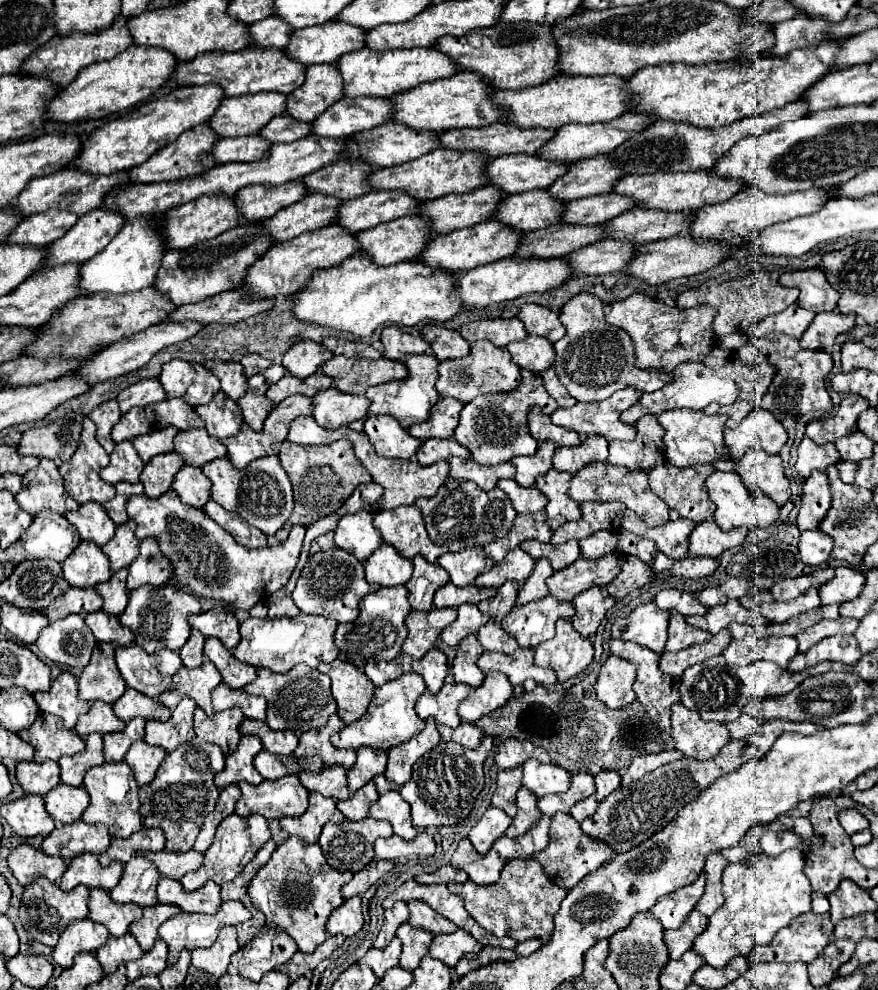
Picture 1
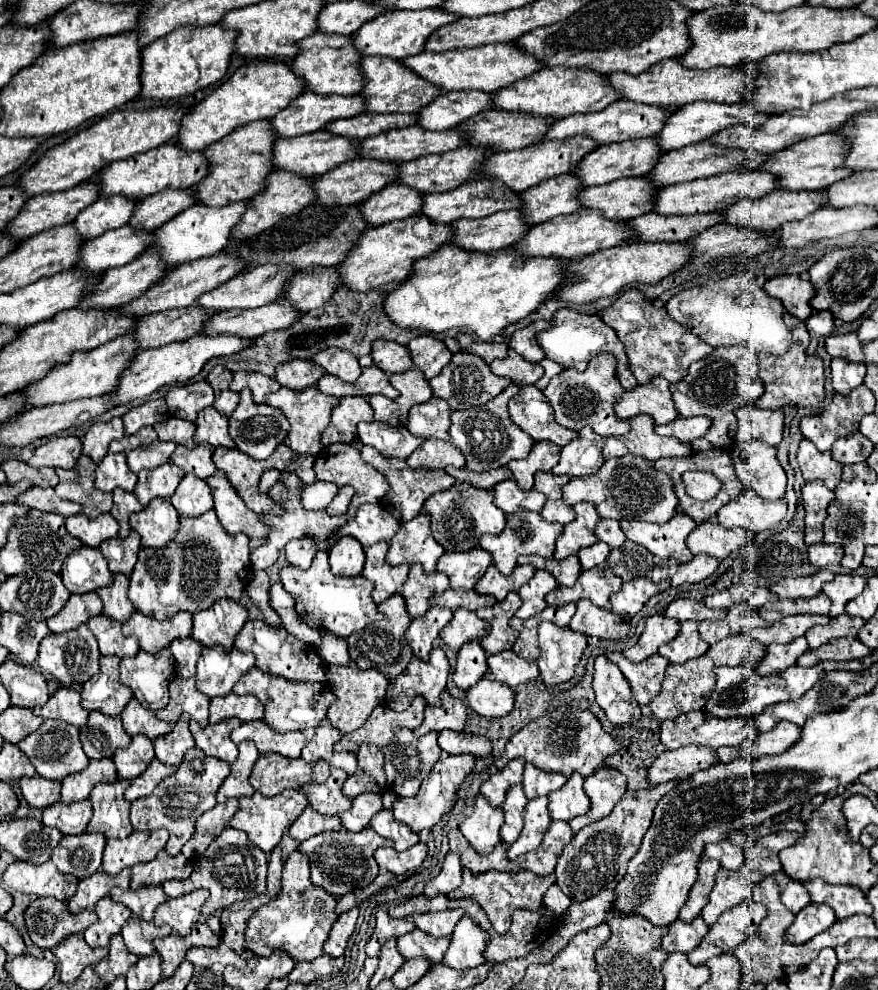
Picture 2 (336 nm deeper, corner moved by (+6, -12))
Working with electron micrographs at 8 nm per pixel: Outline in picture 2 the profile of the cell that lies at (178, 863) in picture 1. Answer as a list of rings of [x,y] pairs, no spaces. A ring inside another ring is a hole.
[[[160,851],[154,861],[138,863],[132,867],[130,887],[138,889],[140,885],[162,885],[170,879],[188,879],[192,873],[192,863],[182,855],[170,857],[166,851]]]

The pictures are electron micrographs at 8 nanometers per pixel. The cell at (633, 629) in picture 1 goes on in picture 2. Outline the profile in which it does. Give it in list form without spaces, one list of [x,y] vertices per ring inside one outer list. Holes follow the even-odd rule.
[[[652,615],[646,621],[644,633],[640,635],[638,643],[634,647],[626,649],[624,657],[628,661],[634,661],[634,663],[640,663],[640,661],[648,659],[650,655],[654,655],[658,651],[658,645],[668,643],[670,639],[674,639],[678,635],[678,629],[680,629],[678,621],[668,619],[664,615]]]

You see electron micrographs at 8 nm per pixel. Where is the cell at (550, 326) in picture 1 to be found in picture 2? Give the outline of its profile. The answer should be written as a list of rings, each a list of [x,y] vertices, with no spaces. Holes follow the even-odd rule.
[[[534,321],[518,331],[514,331],[512,339],[510,339],[510,349],[514,349],[516,353],[520,353],[526,361],[532,361],[532,363],[538,363],[544,359],[544,351],[540,349],[538,345],[538,339],[536,335],[542,331],[542,329],[548,329],[552,323],[550,321]]]

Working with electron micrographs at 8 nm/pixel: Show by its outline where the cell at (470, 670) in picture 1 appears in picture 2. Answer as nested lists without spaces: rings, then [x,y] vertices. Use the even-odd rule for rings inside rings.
[[[468,641],[462,645],[458,651],[458,661],[456,661],[456,671],[452,675],[454,685],[458,689],[470,689],[472,685],[478,683],[488,671],[486,665],[486,651],[480,647],[480,641]]]

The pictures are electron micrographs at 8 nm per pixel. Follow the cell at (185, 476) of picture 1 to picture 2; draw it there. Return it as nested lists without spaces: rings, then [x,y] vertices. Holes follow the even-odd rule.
[[[192,473],[184,475],[170,501],[180,517],[198,517],[212,509],[210,487],[206,485],[206,481],[194,477]]]

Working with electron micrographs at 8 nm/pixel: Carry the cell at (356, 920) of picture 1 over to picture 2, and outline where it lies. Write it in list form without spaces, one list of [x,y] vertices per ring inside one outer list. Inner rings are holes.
[[[350,909],[346,913],[342,913],[338,917],[338,921],[334,923],[326,943],[324,943],[324,953],[330,955],[330,957],[340,957],[346,949],[346,943],[348,943],[348,937],[354,933],[354,925],[356,925],[356,919],[358,919],[358,909]]]

